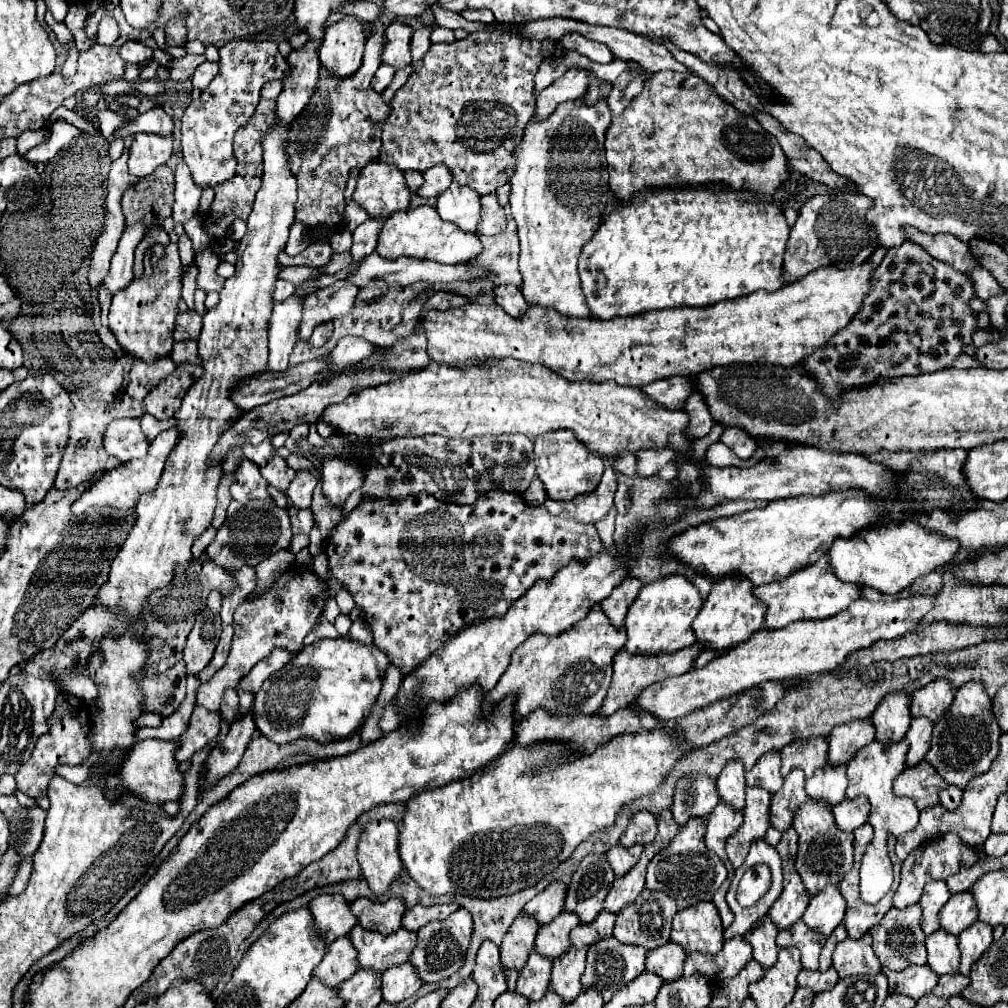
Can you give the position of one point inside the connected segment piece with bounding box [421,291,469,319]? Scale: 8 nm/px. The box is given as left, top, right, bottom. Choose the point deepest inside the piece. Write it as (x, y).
(440, 301)

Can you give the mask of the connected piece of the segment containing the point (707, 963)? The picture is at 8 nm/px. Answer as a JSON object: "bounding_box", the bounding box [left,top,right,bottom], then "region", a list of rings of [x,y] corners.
{"bounding_box":[685,937,751,981],"region":[[[733,937],[733,939],[727,939],[723,943],[723,949],[715,955],[711,953],[689,953],[687,955],[687,961],[685,961],[685,977],[689,975],[707,975],[711,981],[721,981],[721,979],[729,979],[733,975],[737,975],[751,959],[751,945],[743,939],[743,937]]]}

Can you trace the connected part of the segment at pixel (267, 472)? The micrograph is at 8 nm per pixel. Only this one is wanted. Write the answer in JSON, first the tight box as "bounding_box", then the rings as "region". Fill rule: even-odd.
{"bounding_box":[261,451,295,491],"region":[[[273,451],[269,463],[261,469],[261,475],[263,475],[263,477],[267,479],[267,483],[273,485],[277,491],[285,491],[285,489],[289,487],[291,479],[293,479],[295,471],[285,463],[285,459],[283,459],[277,451]]]}

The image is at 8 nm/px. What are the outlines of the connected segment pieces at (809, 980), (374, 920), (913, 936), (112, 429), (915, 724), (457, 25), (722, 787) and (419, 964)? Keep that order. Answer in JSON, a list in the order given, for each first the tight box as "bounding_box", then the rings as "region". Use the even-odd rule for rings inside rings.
[{"bounding_box":[797,967,839,993],"region":[[[829,967],[827,971],[809,971],[809,969],[801,969],[797,975],[797,983],[799,987],[809,987],[815,993],[827,991],[837,983],[839,975],[833,967]]]},{"bounding_box":[351,897,405,935],"region":[[[401,897],[387,899],[383,903],[369,901],[369,899],[357,899],[351,903],[351,907],[363,909],[363,911],[357,911],[357,917],[365,929],[381,931],[387,935],[401,927],[401,917],[405,913],[405,903]]]},{"bounding_box":[869,905,927,971],"region":[[[909,905],[907,909],[889,909],[887,915],[881,919],[879,925],[875,925],[869,935],[873,937],[873,951],[879,957],[883,967],[889,967],[893,971],[903,971],[909,965],[925,965],[927,963],[927,949],[925,949],[925,933],[919,925],[921,909],[919,905]]]},{"bounding_box":[103,419,149,463],"region":[[[141,419],[113,421],[105,431],[103,447],[111,457],[117,457],[121,463],[145,457],[149,449],[149,439],[141,429]]]},{"bounding_box":[907,717,933,767],"region":[[[913,717],[911,727],[907,731],[907,741],[909,741],[909,753],[907,753],[907,767],[913,767],[915,763],[923,761],[929,743],[931,743],[931,731],[933,723],[925,717]]]},{"bounding_box":[430,3,485,33],"region":[[[437,3],[433,4],[430,9],[435,18],[435,23],[443,28],[450,30],[467,29],[469,33],[473,33],[473,31],[479,31],[485,27],[483,23],[469,23],[460,14],[442,9]]]},{"bounding_box":[717,761,745,809],"region":[[[729,761],[721,775],[717,777],[717,789],[725,803],[735,809],[743,809],[745,805],[745,767],[741,761]]]},{"bounding_box":[409,907,473,983],"region":[[[463,907],[445,921],[431,921],[425,927],[421,927],[417,931],[417,935],[419,935],[417,945],[409,957],[409,961],[417,967],[421,981],[431,983],[431,981],[441,981],[441,979],[451,977],[465,961],[465,953],[467,953],[465,949],[469,947],[471,931],[473,931],[473,921],[471,921],[469,911]]]}]

